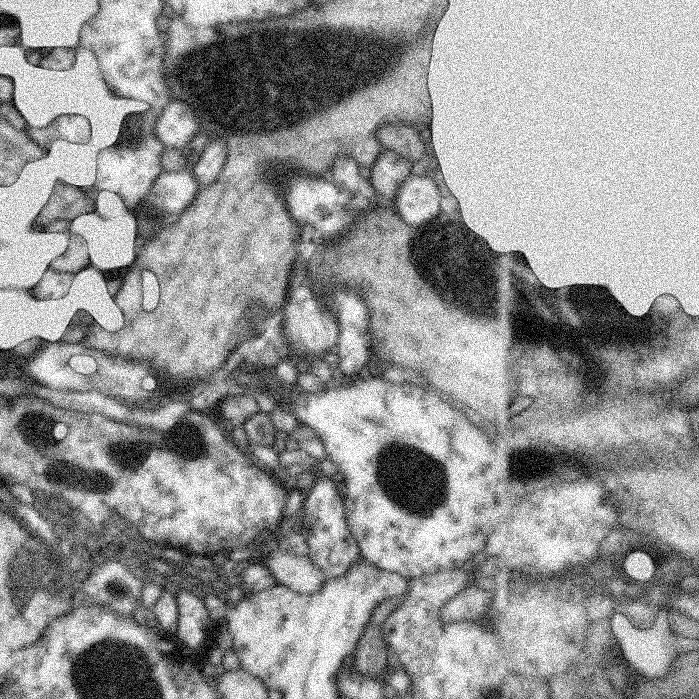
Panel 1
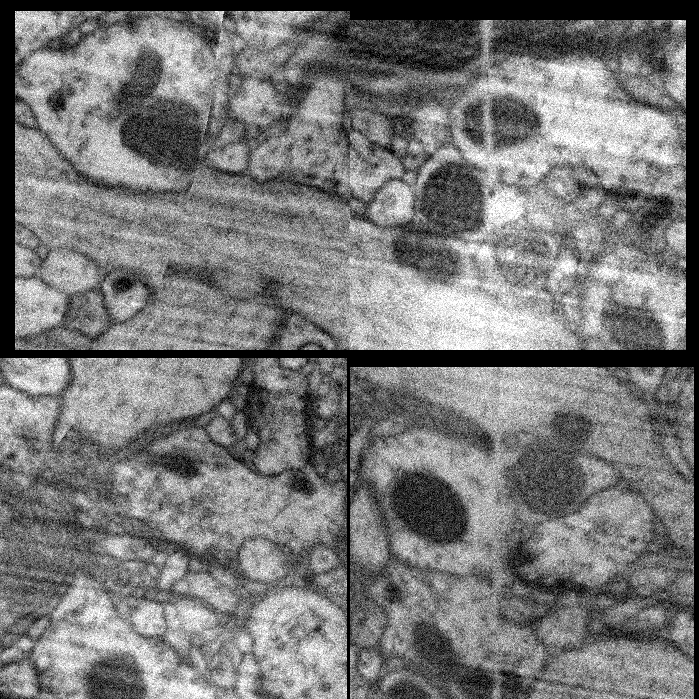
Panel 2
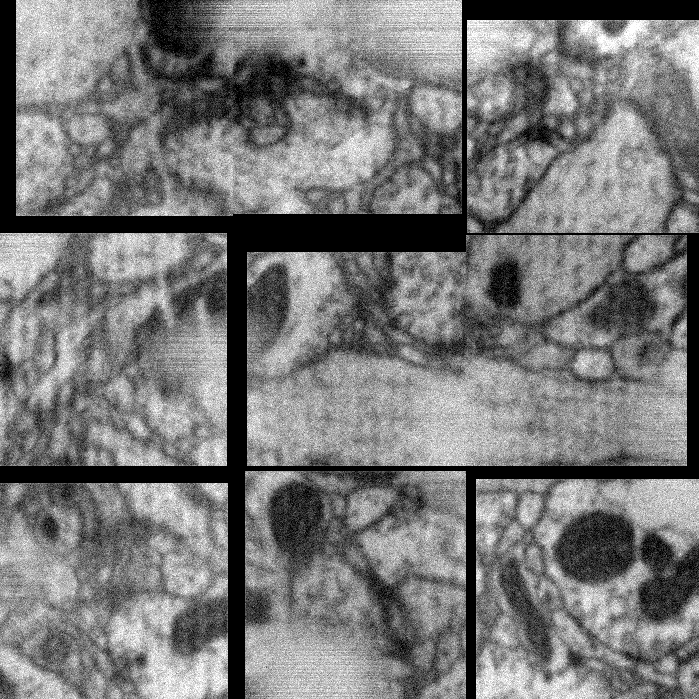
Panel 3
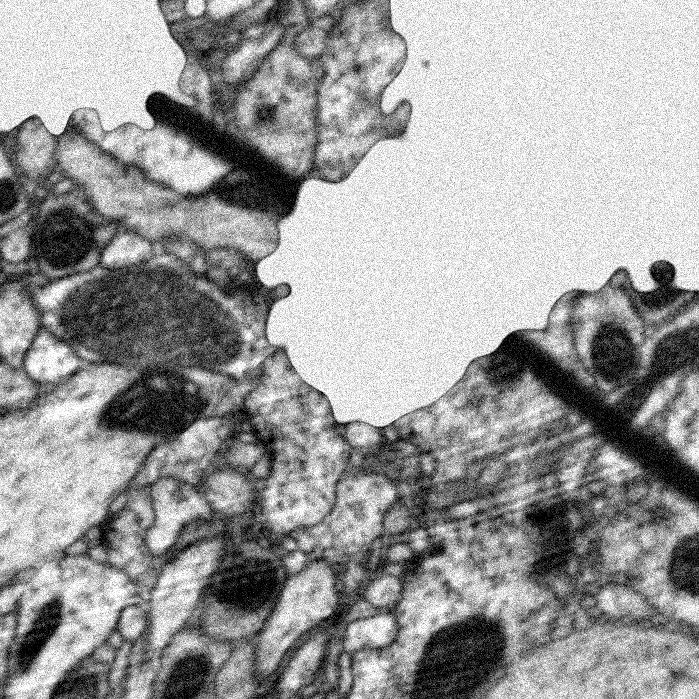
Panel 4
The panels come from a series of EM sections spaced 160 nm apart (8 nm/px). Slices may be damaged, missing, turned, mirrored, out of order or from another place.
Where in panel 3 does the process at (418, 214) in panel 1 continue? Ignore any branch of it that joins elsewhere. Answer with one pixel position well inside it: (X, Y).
(366, 505)

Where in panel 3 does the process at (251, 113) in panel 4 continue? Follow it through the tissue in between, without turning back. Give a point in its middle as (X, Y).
(433, 607)

